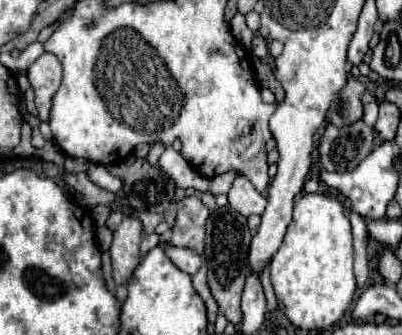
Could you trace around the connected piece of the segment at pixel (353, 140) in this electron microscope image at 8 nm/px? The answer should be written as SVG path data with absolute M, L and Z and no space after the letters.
M365 121L345 127L327 125L319 141L325 171L353 171L373 151L373 133L373 127L365 125Z

